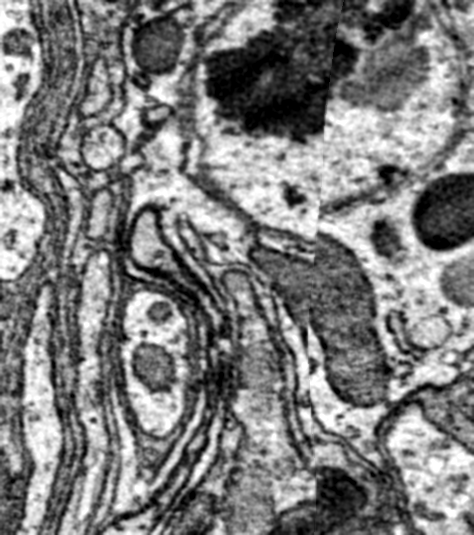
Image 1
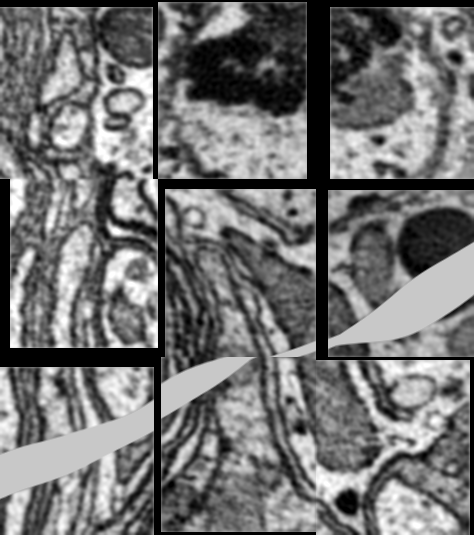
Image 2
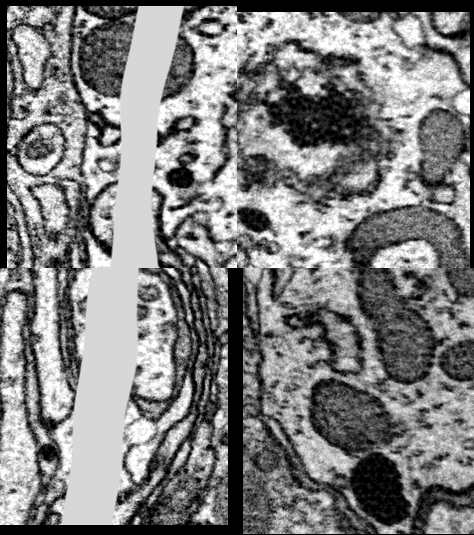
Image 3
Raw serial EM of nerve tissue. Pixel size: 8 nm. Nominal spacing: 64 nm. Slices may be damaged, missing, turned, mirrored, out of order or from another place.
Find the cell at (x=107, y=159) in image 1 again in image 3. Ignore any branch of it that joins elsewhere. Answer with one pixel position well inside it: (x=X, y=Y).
(x=39, y=155)

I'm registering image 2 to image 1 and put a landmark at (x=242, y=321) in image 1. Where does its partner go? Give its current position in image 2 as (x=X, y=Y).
(x=223, y=317)

